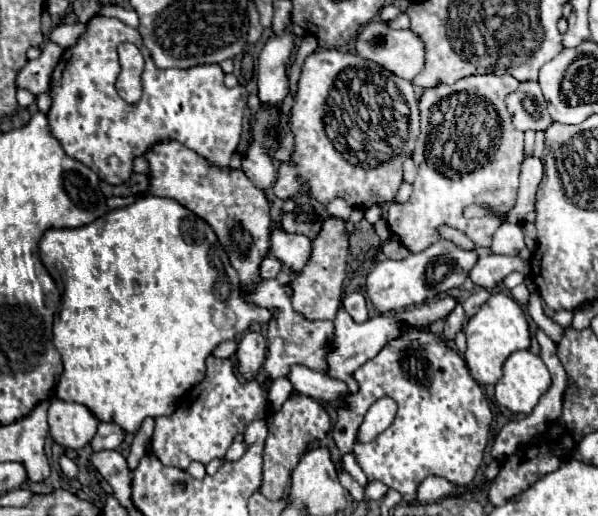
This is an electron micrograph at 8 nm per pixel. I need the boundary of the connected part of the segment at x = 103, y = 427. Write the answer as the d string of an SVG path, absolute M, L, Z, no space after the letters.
M101 422L91 446L95 452L115 450L121 446L123 440L125 440L125 430L121 430L121 426L117 426L115 422Z

